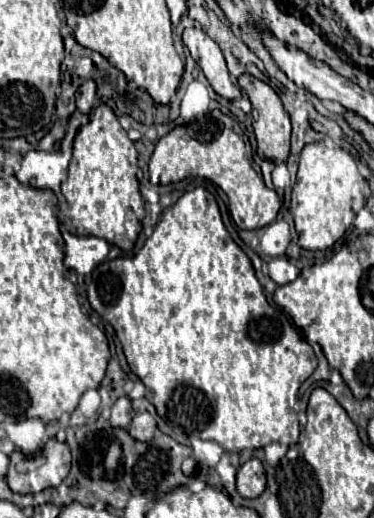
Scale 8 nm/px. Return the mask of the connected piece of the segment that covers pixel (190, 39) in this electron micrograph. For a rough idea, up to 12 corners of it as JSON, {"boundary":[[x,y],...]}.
{"boundary":[[185,29],[183,43],[209,85],[225,99],[241,89],[229,79],[219,45],[201,29]]}

